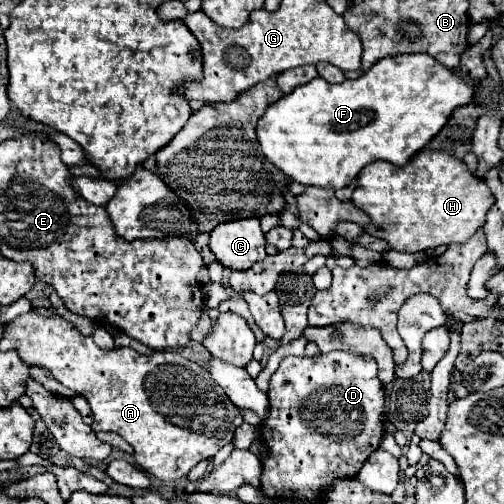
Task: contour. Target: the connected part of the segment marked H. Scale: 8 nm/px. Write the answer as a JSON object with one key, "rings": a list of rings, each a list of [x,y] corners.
{"rings":[[[423,149],[403,167],[389,161],[365,165],[359,173],[351,201],[373,221],[367,225],[367,233],[389,241],[395,251],[415,253],[439,245],[469,241],[469,237],[483,227],[485,215],[495,203],[495,197],[485,181],[471,173],[461,159],[445,151]]]}

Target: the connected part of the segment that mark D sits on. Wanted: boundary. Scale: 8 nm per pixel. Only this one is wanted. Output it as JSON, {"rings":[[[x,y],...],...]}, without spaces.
{"rings":[[[331,351],[331,353],[321,353],[315,357],[285,357],[279,365],[279,369],[273,373],[271,381],[269,381],[269,417],[267,421],[263,421],[261,427],[261,435],[263,441],[269,449],[269,457],[263,459],[263,477],[261,477],[261,493],[267,497],[309,497],[309,499],[321,499],[323,491],[329,487],[329,483],[335,477],[353,477],[363,461],[367,461],[367,457],[379,447],[379,441],[383,437],[383,427],[381,427],[381,413],[385,411],[385,397],[383,397],[383,383],[377,377],[377,363],[373,357],[357,357],[351,353],[343,353],[343,351]]]}

